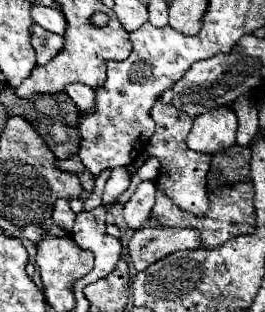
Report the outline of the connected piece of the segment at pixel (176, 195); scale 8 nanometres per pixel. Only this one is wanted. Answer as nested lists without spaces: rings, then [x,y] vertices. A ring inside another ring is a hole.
[[[161,100],[155,102],[151,116],[157,124],[151,142],[147,146],[147,154],[149,156],[157,156],[161,160],[161,170],[157,176],[157,188],[167,194],[177,206],[181,206],[185,212],[193,214],[193,216],[205,216],[205,212],[209,210],[209,192],[207,192],[207,172],[209,172],[209,162],[211,156],[207,154],[199,154],[187,148],[185,138],[191,132],[191,124],[193,118],[189,118],[187,114],[179,112],[175,106],[167,106]]]

